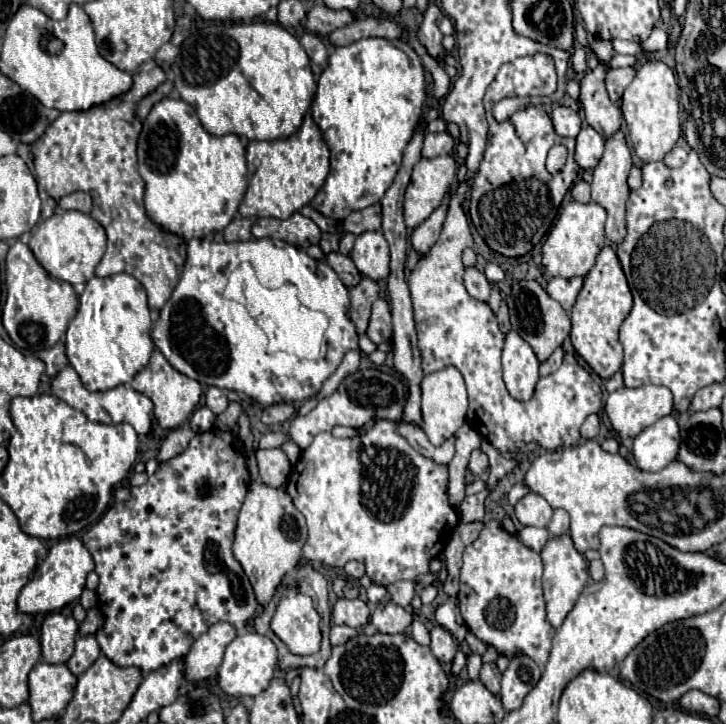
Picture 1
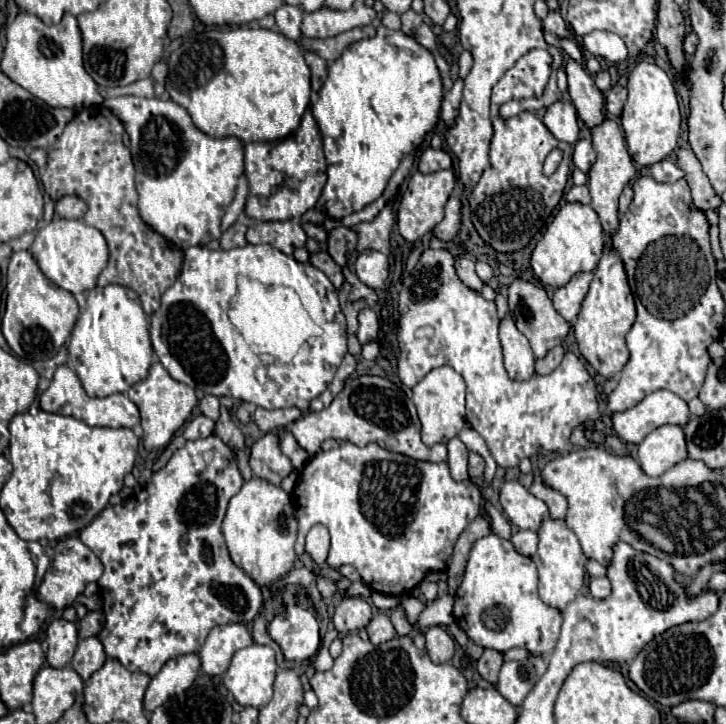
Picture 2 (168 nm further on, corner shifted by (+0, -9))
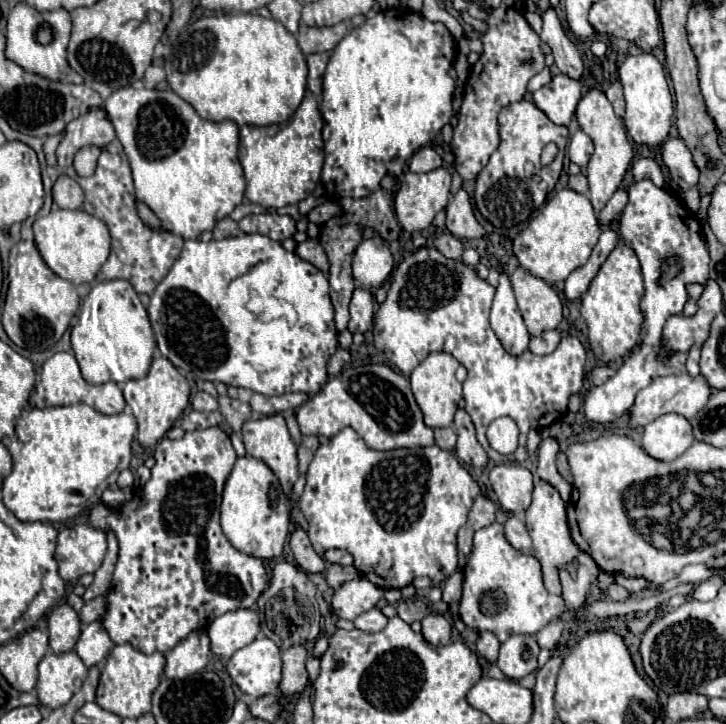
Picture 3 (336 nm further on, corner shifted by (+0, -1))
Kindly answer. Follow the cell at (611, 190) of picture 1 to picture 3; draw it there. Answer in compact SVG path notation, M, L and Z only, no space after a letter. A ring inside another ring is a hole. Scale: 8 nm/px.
M589 88L579 100L579 104L575 108L575 116L577 116L577 122L579 122L581 130L595 144L595 152L593 152L593 156L589 160L589 166L587 166L587 178L589 178L589 200L593 204L593 210L599 212L607 204L607 200L613 196L613 192L619 188L627 168L631 166L633 146L631 146L631 142L627 138L623 120L615 116L613 106L607 100L603 90Z

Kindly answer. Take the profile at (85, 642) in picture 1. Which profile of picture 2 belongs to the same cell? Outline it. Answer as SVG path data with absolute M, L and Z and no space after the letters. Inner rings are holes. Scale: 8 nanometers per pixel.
M93 636L93 638L87 638L87 640L81 640L77 650L75 650L75 656L73 656L73 662L71 662L71 668L83 678L87 680L95 670L99 670L105 662L105 652L103 652L103 646L101 642Z

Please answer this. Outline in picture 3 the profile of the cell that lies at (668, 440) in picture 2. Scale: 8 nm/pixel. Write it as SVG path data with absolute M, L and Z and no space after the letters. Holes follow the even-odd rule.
M663 414L643 430L643 450L663 462L679 458L695 442L687 418L679 414Z

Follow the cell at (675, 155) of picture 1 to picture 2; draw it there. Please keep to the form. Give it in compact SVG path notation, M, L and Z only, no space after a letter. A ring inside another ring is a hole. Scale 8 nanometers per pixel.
M661 160L659 164L651 166L651 178L657 182L677 182L683 178L683 170L675 160Z

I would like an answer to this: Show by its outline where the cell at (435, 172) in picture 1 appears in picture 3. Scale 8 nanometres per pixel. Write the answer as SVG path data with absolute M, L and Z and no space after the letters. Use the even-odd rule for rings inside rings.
M437 168L427 174L405 174L405 182L395 194L395 214L403 230L407 232L419 232L431 226L437 212L441 212L449 202L449 190L451 190L451 174L447 168Z

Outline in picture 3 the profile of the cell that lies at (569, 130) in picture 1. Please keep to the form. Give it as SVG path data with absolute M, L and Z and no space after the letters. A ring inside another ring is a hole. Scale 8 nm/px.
M553 74L549 84L533 92L533 102L537 108L541 108L547 114L551 122L569 126L575 114L575 104L579 102L579 96L581 96L579 80L573 80L565 74Z

